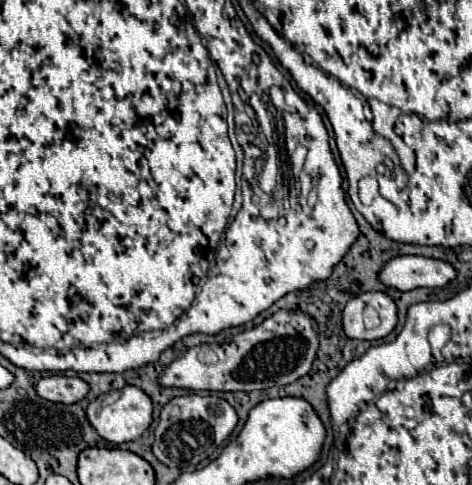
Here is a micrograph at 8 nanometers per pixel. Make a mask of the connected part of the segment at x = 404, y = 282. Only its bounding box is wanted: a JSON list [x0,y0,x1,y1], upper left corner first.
[380,256,456,290]

